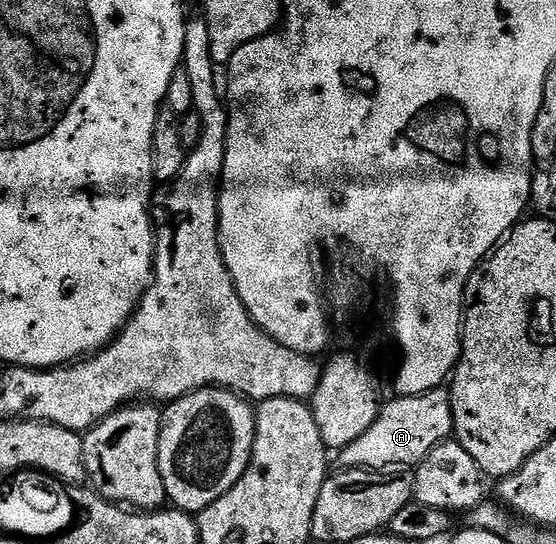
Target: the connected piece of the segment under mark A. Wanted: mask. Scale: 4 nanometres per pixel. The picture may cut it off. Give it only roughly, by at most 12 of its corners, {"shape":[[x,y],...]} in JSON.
{"shape":[[444,388],[385,401],[345,465],[416,467],[454,436]]}

